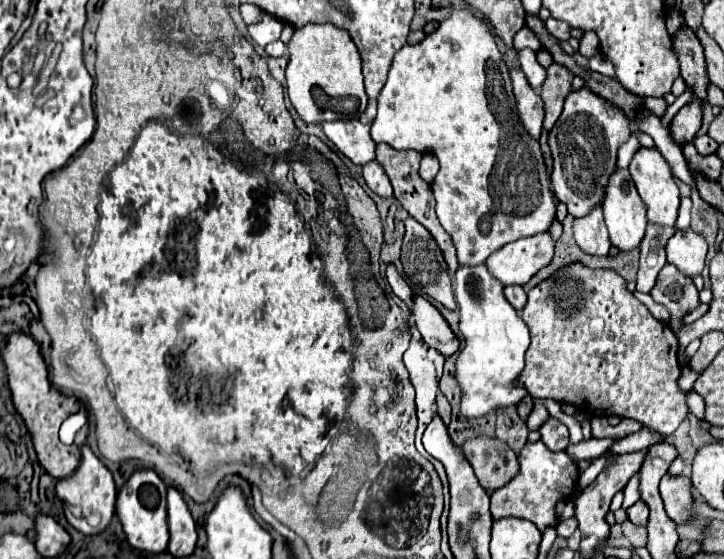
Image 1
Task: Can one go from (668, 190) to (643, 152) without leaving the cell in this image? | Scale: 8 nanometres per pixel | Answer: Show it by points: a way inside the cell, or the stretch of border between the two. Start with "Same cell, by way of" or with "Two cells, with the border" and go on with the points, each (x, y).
Same cell, by way of (660, 175)

